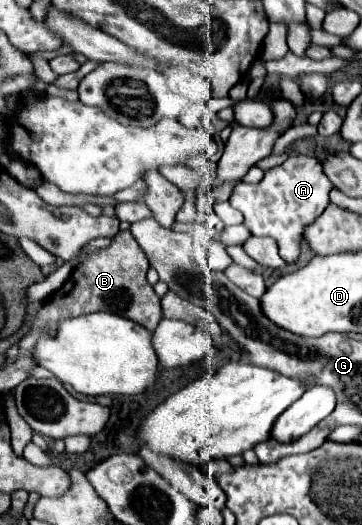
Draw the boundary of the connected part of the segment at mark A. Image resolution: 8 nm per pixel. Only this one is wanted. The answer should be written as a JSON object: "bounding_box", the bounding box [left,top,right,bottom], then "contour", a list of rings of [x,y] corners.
{"bounding_box":[229,156,331,262],"contour":[[[289,156],[281,166],[265,172],[257,184],[239,182],[233,188],[229,204],[243,212],[245,226],[253,236],[271,236],[279,242],[279,254],[285,262],[293,262],[299,254],[303,228],[311,224],[329,204],[331,182],[321,172],[321,164],[309,156]]]}

